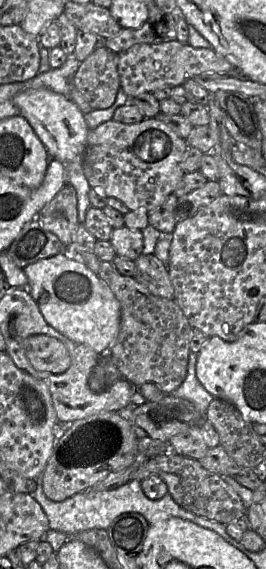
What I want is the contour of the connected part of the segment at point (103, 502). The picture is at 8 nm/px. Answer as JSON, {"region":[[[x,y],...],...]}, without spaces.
{"region":[[[41,477],[37,480],[37,488],[33,493],[30,493],[34,499],[43,508],[50,529],[65,533],[66,535],[75,536],[78,533],[89,529],[106,529],[119,515],[127,512],[134,512],[143,515],[146,520],[151,523],[160,520],[161,517],[179,517],[191,521],[203,528],[210,529],[218,533],[226,542],[234,546],[240,551],[246,551],[246,548],[237,540],[230,537],[225,531],[225,524],[217,521],[212,521],[197,515],[179,506],[172,496],[167,494],[159,500],[149,499],[141,488],[141,482],[134,479],[114,490],[108,491],[92,491],[84,490],[80,493],[65,499],[62,502],[54,502],[46,497],[43,492]]]}

